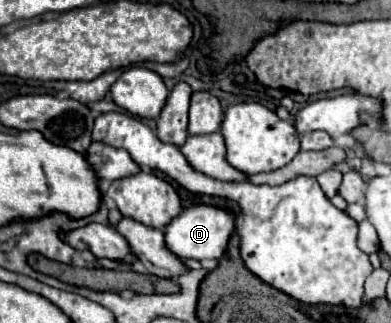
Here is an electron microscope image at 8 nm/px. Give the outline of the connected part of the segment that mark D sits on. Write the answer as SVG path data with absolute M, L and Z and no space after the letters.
M199 204L185 207L183 212L165 228L165 244L179 258L201 260L201 268L211 271L217 267L218 260L203 260L203 258L221 258L227 250L227 244L229 244L233 230L235 230L235 214L231 210Z

